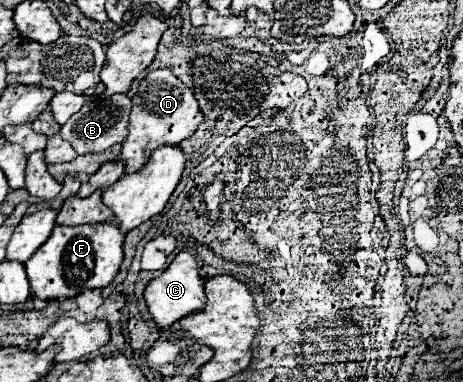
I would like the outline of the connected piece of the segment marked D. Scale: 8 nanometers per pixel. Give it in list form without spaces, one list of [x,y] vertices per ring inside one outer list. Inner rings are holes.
[[[157,69],[147,73],[133,97],[129,135],[123,141],[123,151],[119,155],[119,159],[127,165],[125,173],[139,171],[159,145],[179,145],[183,139],[195,133],[201,121],[203,113],[197,105],[197,99],[183,81],[179,81],[169,69]]]

